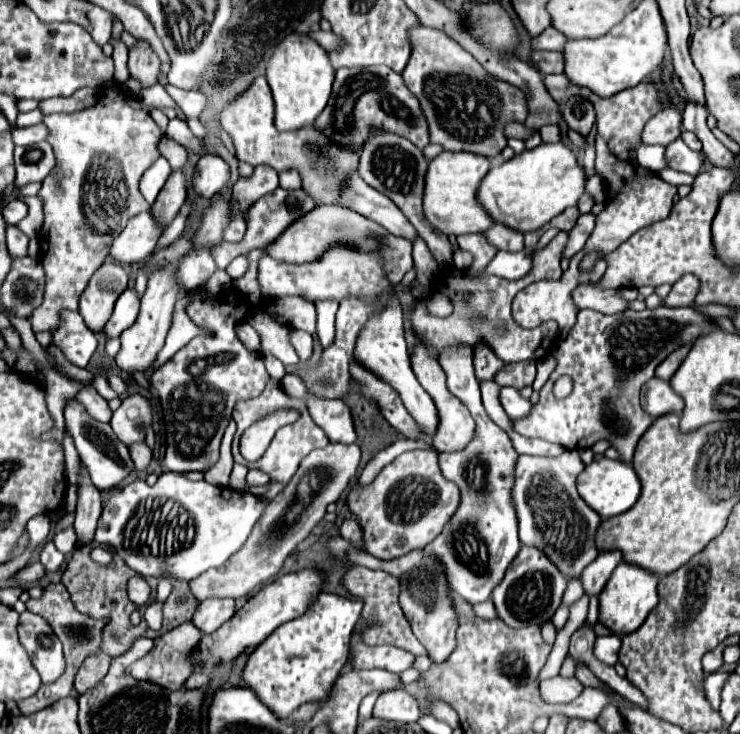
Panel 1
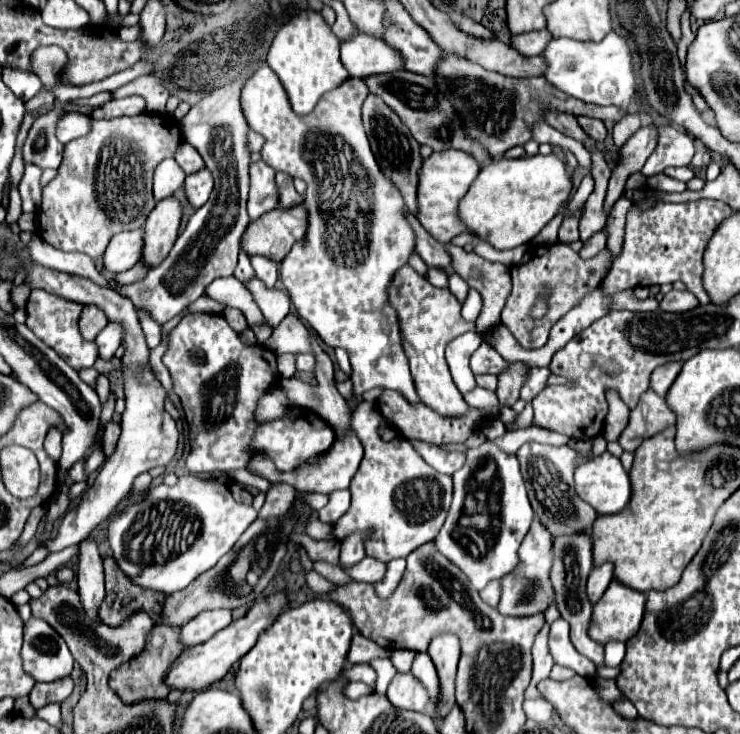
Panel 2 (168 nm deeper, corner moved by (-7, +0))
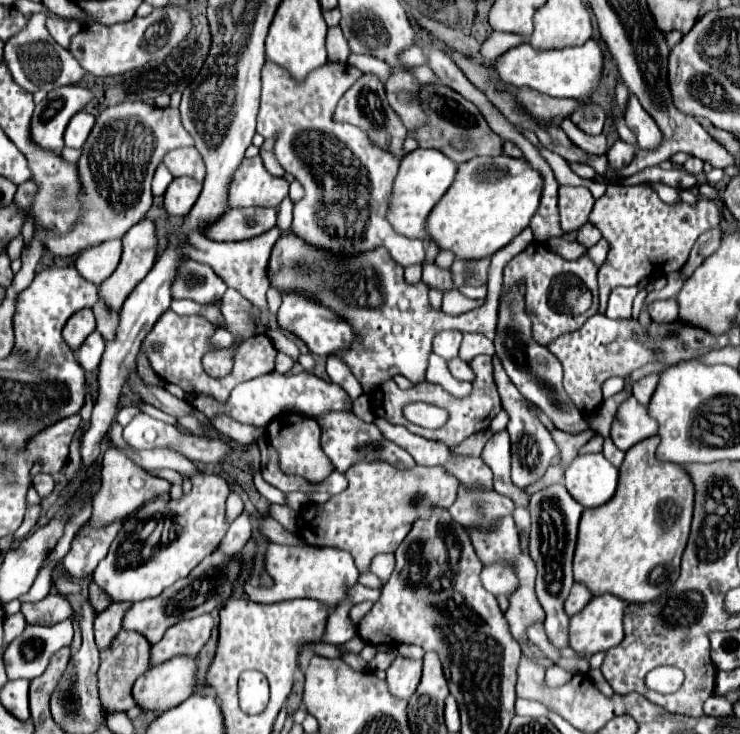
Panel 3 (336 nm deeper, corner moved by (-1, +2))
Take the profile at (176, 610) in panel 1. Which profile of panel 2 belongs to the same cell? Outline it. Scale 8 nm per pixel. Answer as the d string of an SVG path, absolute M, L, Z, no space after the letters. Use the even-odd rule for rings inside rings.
M112 557L104 559L106 569L106 599L100 605L100 619L106 625L120 625L124 619L132 615L132 611L144 609L156 623L160 623L160 607L162 607L162 593L144 591L120 571Z

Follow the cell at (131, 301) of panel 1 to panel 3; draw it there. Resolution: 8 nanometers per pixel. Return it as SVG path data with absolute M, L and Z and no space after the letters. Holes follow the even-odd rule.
M92 331L86 337L86 341L80 347L80 351L76 351L78 363L82 363L82 369L86 369L86 371L98 369L102 353L104 353L104 339L102 339L102 335L98 331Z

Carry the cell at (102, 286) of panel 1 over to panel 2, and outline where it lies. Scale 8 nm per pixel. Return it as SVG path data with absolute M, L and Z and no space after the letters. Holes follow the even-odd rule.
M84 305L80 315L80 333L86 341L94 341L96 335L108 325L108 317L96 305Z

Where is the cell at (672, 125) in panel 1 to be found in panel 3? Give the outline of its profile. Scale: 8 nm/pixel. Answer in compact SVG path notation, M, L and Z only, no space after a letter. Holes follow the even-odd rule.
M616 139L614 145L612 145L610 151L608 151L610 167L620 169L620 167L630 165L630 161L634 159L634 155L636 155L636 147L634 147L634 145L630 145L630 143L622 141L622 139Z

